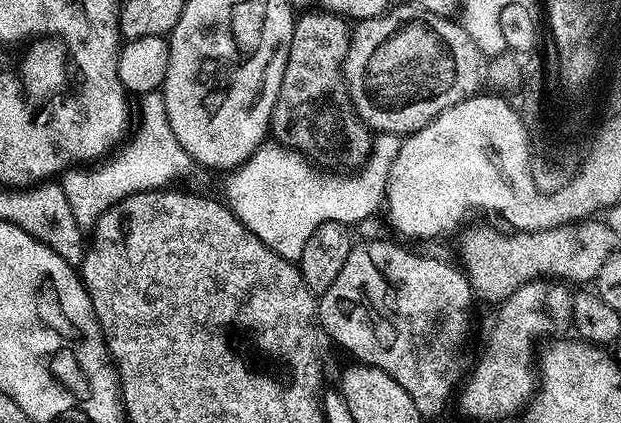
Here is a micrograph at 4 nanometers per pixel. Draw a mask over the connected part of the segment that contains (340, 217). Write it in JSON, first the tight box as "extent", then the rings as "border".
{"extent":[222,133,401,263],"border":[[[381,133],[375,139],[368,165],[359,176],[349,177],[350,180],[334,180],[332,176],[320,179],[303,155],[278,144],[258,146],[246,161],[225,177],[229,178],[224,182],[222,198],[233,216],[258,236],[266,248],[287,262],[295,263],[302,256],[310,236],[322,224],[360,222],[385,205],[388,173],[394,164],[394,156],[398,156],[401,141],[399,134]]]}

